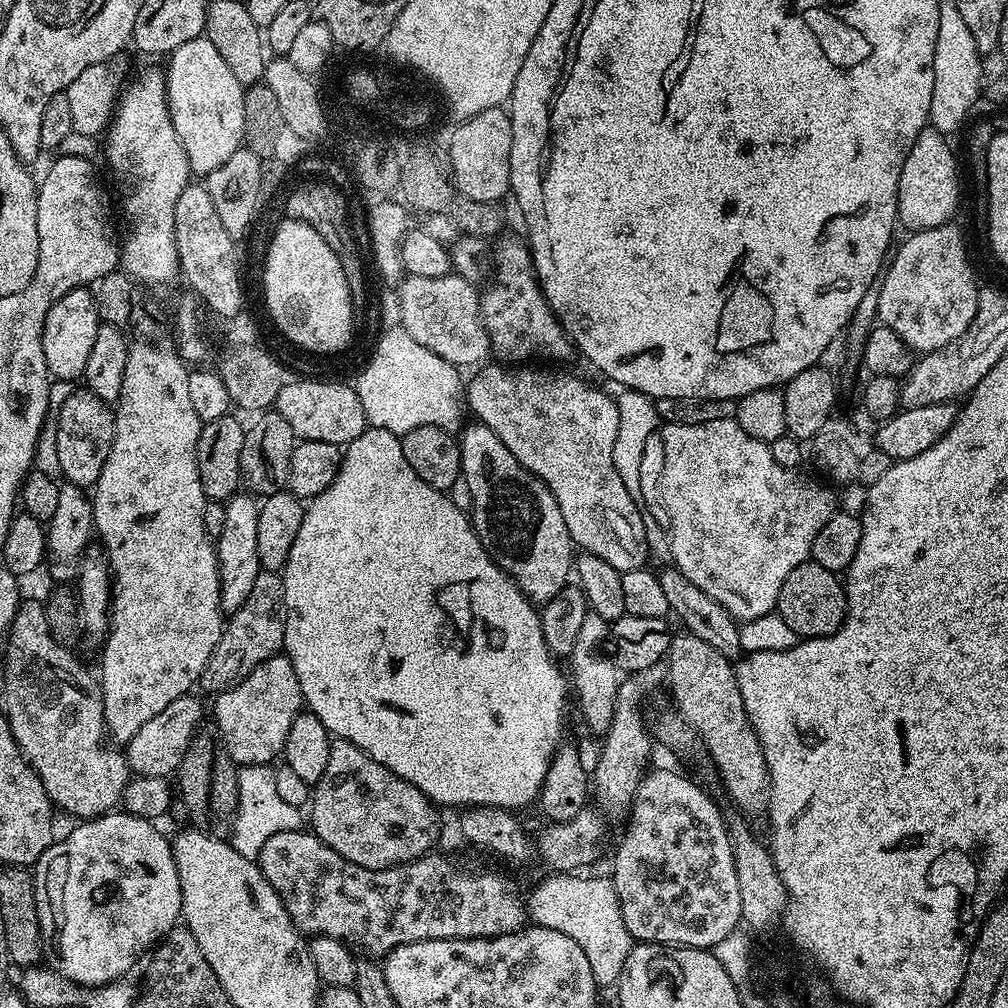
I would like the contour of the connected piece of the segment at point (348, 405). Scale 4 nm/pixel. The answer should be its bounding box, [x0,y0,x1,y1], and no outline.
[275,379,369,446]

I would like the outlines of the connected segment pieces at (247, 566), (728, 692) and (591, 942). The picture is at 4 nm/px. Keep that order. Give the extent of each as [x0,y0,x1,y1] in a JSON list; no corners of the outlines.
[[215,494,262,614],[666,631,768,817],[526,874,633,985]]

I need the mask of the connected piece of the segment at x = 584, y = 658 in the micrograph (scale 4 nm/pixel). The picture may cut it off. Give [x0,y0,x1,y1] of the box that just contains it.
[570,615,622,734]

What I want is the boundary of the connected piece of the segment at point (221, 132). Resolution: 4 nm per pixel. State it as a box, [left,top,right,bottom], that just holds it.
[166,38,246,174]

